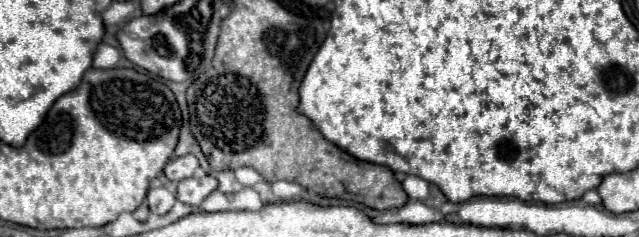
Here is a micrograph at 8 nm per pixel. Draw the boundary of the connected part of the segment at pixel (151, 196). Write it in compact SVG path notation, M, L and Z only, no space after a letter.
M160 186L156 190L150 190L148 196L146 196L146 204L148 204L152 214L166 214L166 212L170 212L174 202L176 202L174 194L168 188L164 188L164 186Z

